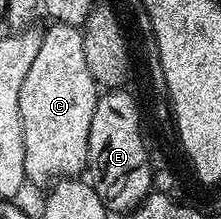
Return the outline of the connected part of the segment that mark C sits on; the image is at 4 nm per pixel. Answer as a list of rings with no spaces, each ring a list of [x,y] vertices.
[[[62,22],[50,25],[50,30],[47,29],[41,35],[41,43],[39,44],[39,52],[35,56],[35,60],[31,64],[31,69],[27,72],[27,76],[23,76],[23,84],[21,85],[21,91],[19,92],[19,112],[21,113],[21,123],[23,124],[23,140],[25,141],[25,176],[30,183],[32,182],[46,182],[46,184],[52,183],[54,180],[60,180],[63,178],[72,178],[74,176],[80,175],[82,171],[86,169],[89,160],[89,151],[91,149],[91,139],[93,136],[93,125],[91,124],[91,116],[95,116],[95,104],[97,103],[99,97],[99,87],[97,81],[91,76],[91,72],[87,68],[87,56],[83,56],[83,36],[81,35],[81,30],[75,26],[68,26]]]

